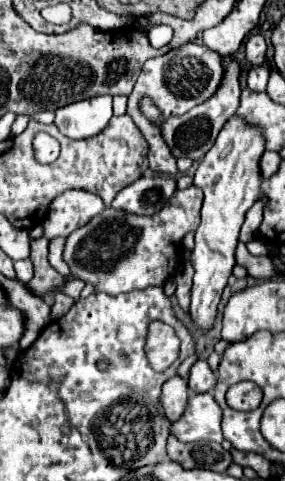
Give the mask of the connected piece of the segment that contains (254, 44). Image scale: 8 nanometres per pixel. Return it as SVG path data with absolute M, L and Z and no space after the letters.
M254 33L246 39L244 43L246 47L246 59L252 65L262 65L266 59L266 43L264 43L264 35L262 33Z

